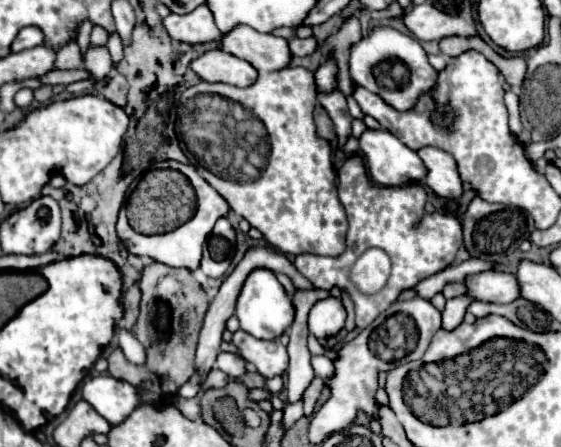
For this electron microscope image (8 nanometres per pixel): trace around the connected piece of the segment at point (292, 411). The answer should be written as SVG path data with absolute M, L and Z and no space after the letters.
M300 401L298 403L290 403L284 407L284 415L282 415L282 425L284 425L284 431L288 431L300 417L302 417L302 407L300 407Z

